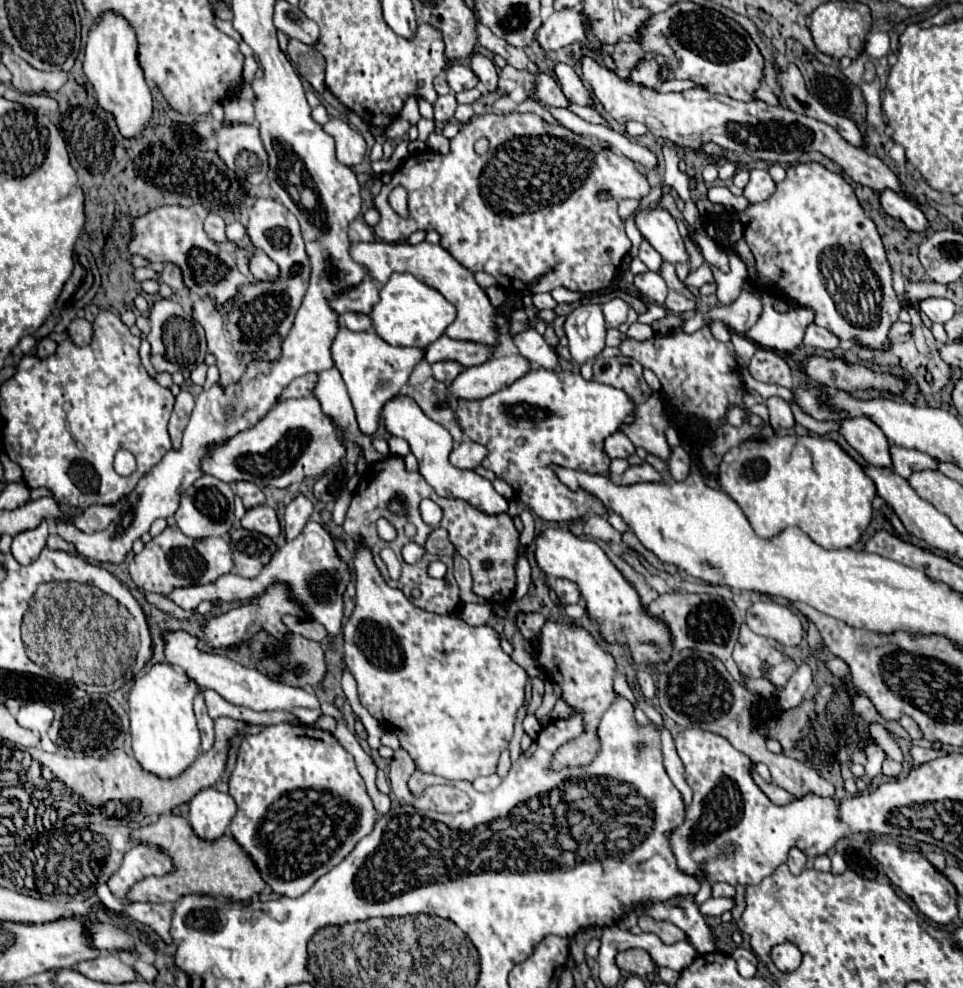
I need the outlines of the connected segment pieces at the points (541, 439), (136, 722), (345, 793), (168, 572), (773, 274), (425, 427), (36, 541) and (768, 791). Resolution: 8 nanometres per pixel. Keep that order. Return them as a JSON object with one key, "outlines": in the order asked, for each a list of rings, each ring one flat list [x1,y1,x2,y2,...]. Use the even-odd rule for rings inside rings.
{"outlines":[[[533,369,523,377,519,377,507,389,501,389,499,393,493,393,483,401,459,401,455,413,461,431,471,441,487,447,489,455,485,457,483,467,493,471,505,483,509,483,515,491,515,497,519,497,519,501,523,501,541,519,551,523,565,523,579,519,587,513,607,515,605,505,597,497,589,495,583,489,573,491,567,485,563,485,557,479,557,473,551,469,551,465,561,465,567,469,577,469,593,475,609,475,611,459,603,449,603,441,615,431,621,431,623,425,635,421,635,403,623,389,603,385,597,381,587,381,579,373,571,373,571,371,555,373,547,369]],[[169,663,153,665,143,677,135,679,129,693,129,719,133,753,143,771,159,779,179,777,199,755,199,729,193,713,197,685,185,673,175,671]],[[277,723,263,727,257,735,245,735,239,743,237,765,229,777,229,795,237,803,237,815,229,827,231,837,241,845,259,869,261,879,277,895,301,897,375,827,377,811,355,767,353,755,331,733,315,727]],[[167,527,163,533,145,543,145,549,133,557,129,563,129,573,139,589,167,595,177,587,213,583,221,575,231,573,231,567,231,547,223,537,207,537,199,541,183,535,177,527]],[[799,163,799,165,791,165,787,167,787,177,785,181,781,181,777,185,777,191,763,203,755,203,751,205,749,209,741,211,741,213,735,213,729,221,729,239,727,239,727,247,733,249,749,267,749,279,751,283,757,287,757,291,763,291,763,293,785,293,789,301,797,301,799,305,811,305,811,309,815,309,815,325,819,327,825,327,827,331,831,331,833,335,837,335,841,341,857,341,861,345,867,345,867,347,873,347,873,349,889,349,889,339,887,339,887,331,889,327,897,321,899,317,899,311,901,311,901,305,897,301,897,295,891,287,891,267,889,267,889,261,887,261,887,255,885,255,885,249,883,249,883,243,881,243,881,237,877,233,877,227,875,223,865,215,865,211,861,209,851,185,837,173,825,169,823,165,819,163],[833,275,835,281,849,281,849,285,827,285,827,279]],[[403,395,403,397,395,397,391,399,385,407,383,407,383,421,385,427,391,435,395,437,403,437,407,439,407,443,411,445,413,455,419,461,419,473,427,479,427,483,437,491,439,497,445,499,463,499,469,505,473,505,475,509,479,509,485,515,499,515,507,511,507,499,501,497,491,481,487,481,485,477,477,475,475,471,463,471,463,469,455,469,449,463,449,453,453,451,453,439,449,435,447,429,443,429,439,423,431,421,429,417,423,415,423,411,417,407,417,403]],[[47,523,39,525,37,529,29,529,29,531,15,535,13,543,11,543,11,555,15,557,15,561,21,565,33,563,39,557,41,549,45,547,47,535,49,535]],[[753,769,751,773,753,773,753,781,759,785,759,789,761,789,775,805,787,805,787,803,793,801,793,797,791,797,785,789,781,789,779,785,769,785,769,783,765,783,755,769]]]}

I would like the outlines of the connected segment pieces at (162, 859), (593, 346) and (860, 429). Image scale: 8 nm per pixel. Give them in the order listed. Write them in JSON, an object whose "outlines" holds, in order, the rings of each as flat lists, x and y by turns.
{"outlines":[[[135,845,131,851,125,853,125,861,111,877,109,889,115,897,127,903,125,893,135,881,141,881,149,875,165,875,171,869,171,859,161,849,155,849,151,845]],[[595,303,579,305,565,321,569,351,573,361,593,361,605,349,605,321,601,307]],[[867,417,841,421,841,435,869,465,891,469,891,445,873,421,867,421]]]}

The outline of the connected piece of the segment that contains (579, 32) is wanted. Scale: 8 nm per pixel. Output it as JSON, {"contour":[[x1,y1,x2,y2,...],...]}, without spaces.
{"contour":[[577,9,553,13,537,31,537,41,543,49,561,49,575,41,583,41,587,33,587,15]]}

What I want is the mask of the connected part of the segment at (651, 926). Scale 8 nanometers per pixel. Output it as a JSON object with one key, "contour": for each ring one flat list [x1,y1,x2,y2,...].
{"contour":[[639,917,639,927,647,933,655,933,665,945,689,941,689,937,681,929,675,929,675,925,667,925,665,921,651,921,651,917]]}

